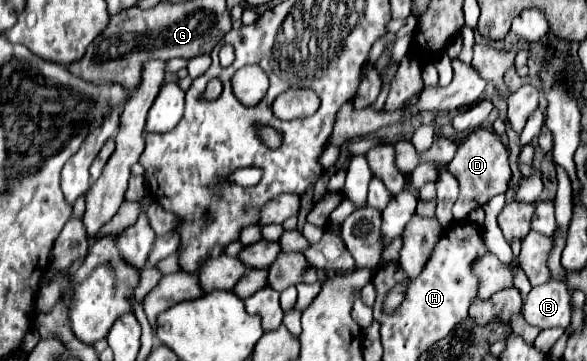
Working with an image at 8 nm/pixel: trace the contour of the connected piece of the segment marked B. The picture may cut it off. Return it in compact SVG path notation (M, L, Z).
M547 280L531 288L525 304L523 318L527 324L543 328L567 328L571 322L571 294L563 282Z

